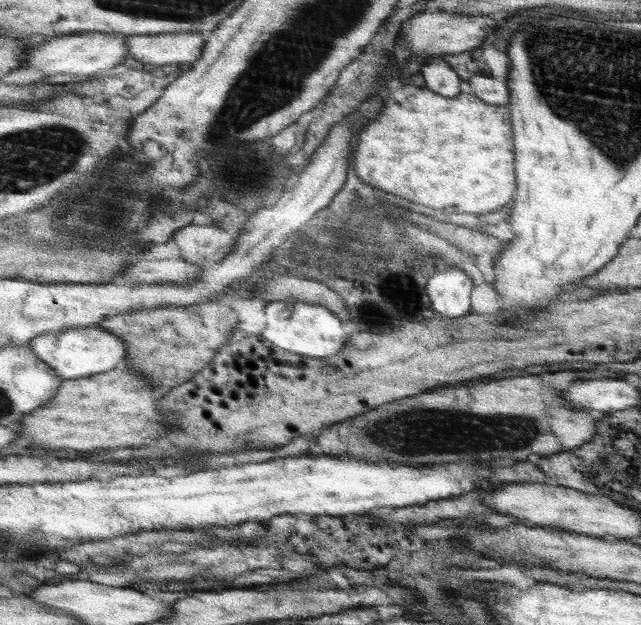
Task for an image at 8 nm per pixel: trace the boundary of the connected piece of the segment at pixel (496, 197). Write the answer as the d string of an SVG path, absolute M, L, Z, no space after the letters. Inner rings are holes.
M399 82L395 86L392 86L389 92L396 92L396 96L392 96L392 100L386 100L384 102L384 110L382 114L376 118L376 120L370 120L367 125L364 125L362 130L358 130L356 139L352 144L352 153L354 161L354 174L358 175L360 179L372 186L378 186L390 194L396 194L400 198L406 198L410 202L416 202L416 204L424 204L424 206L430 206L434 210L448 210L450 214L468 214L468 216L462 216L462 218L472 218L480 214L488 214L488 212L494 212L500 210L506 204L512 203L512 196L516 192L516 180L514 180L514 140L512 138L512 128L510 128L510 111L511 108L508 105L495 105L486 103L486 101L480 100L472 94L463 94L455 98L447 98L437 93L431 92L432 90L426 87L416 87L409 82Z

